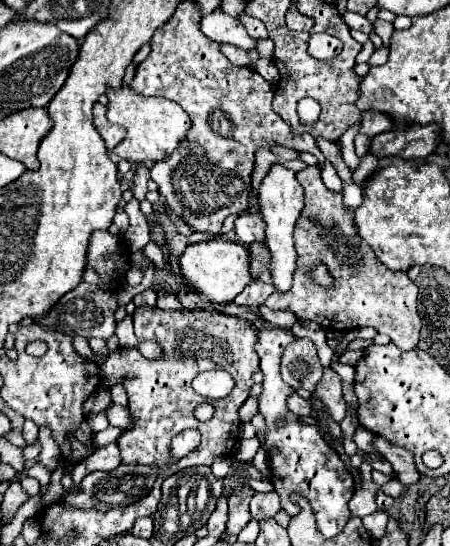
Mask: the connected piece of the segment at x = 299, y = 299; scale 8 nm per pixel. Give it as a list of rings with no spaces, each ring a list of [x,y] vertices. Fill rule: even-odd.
[[[261,148],[257,152],[257,162],[255,162],[255,172],[253,172],[253,192],[257,192],[261,180],[267,176],[267,172],[273,164],[281,164],[296,173],[301,171],[299,176],[301,176],[301,186],[305,190],[305,208],[303,208],[303,212],[297,220],[297,226],[295,226],[295,248],[297,248],[299,258],[297,258],[297,272],[293,276],[293,288],[285,294],[273,292],[265,300],[265,304],[273,310],[291,310],[301,320],[319,322],[319,324],[323,324],[325,330],[347,332],[347,330],[353,330],[353,328],[359,328],[359,326],[373,326],[377,332],[387,334],[391,338],[391,342],[395,346],[399,346],[401,350],[413,350],[419,342],[419,330],[421,330],[421,320],[417,316],[417,294],[419,294],[419,290],[409,280],[407,272],[389,270],[385,264],[379,262],[379,258],[373,254],[371,246],[363,238],[359,238],[359,234],[353,226],[353,212],[345,210],[341,194],[335,194],[329,188],[325,188],[325,184],[321,180],[321,168],[319,166],[307,166],[300,159],[286,161],[275,156],[270,149]],[[319,262],[327,264],[331,276],[335,280],[335,286],[333,286],[331,292],[323,290],[317,284],[311,284],[311,278],[307,276],[307,272],[313,266],[317,266]]]

